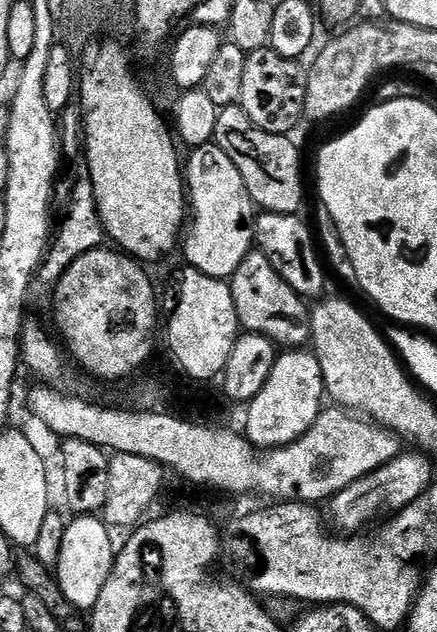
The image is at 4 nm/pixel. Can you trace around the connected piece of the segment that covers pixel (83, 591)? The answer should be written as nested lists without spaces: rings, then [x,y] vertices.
[[[96,516],[73,517],[65,528],[54,579],[77,612],[92,611],[94,604],[98,604],[98,596],[102,596],[102,588],[106,588],[114,561],[114,546],[112,550],[112,538],[108,534],[111,534],[109,527]]]

